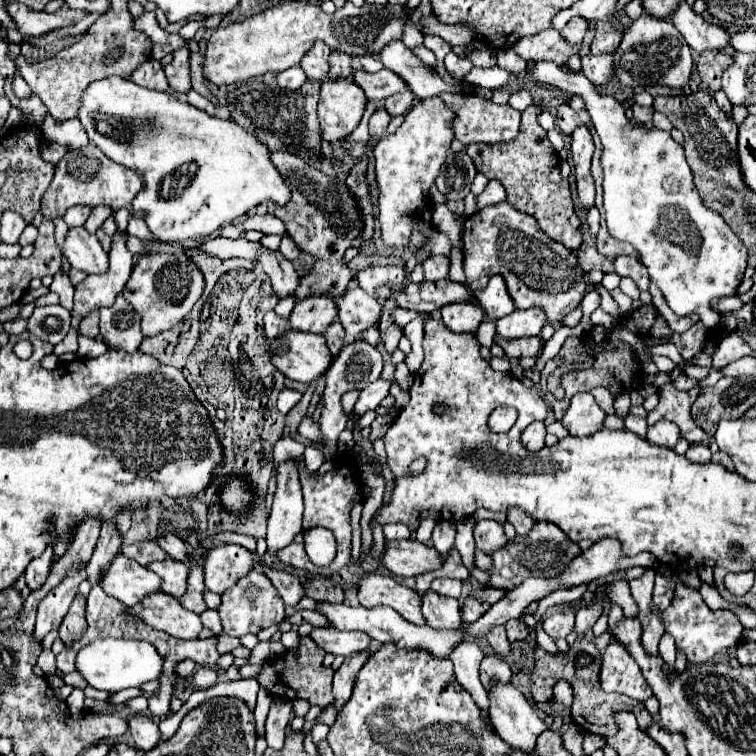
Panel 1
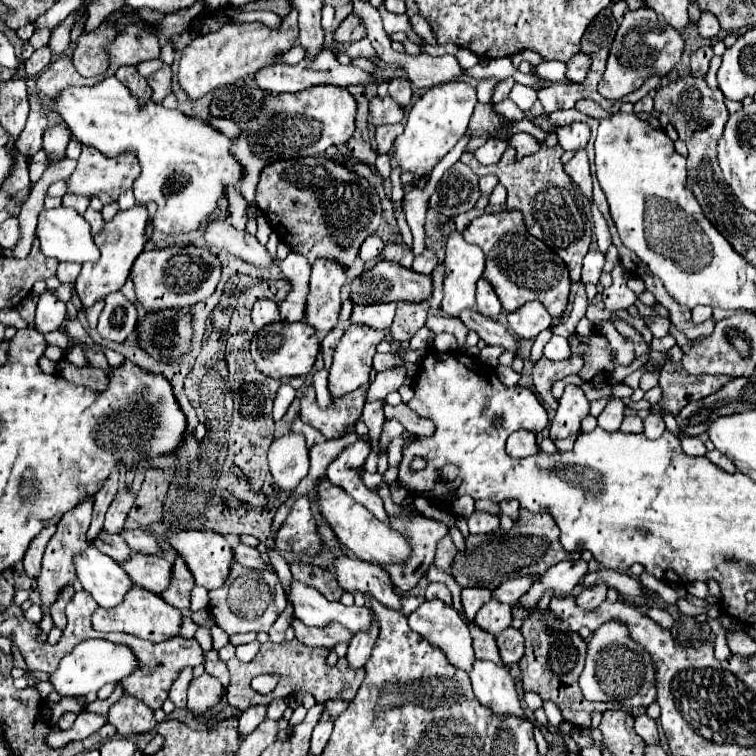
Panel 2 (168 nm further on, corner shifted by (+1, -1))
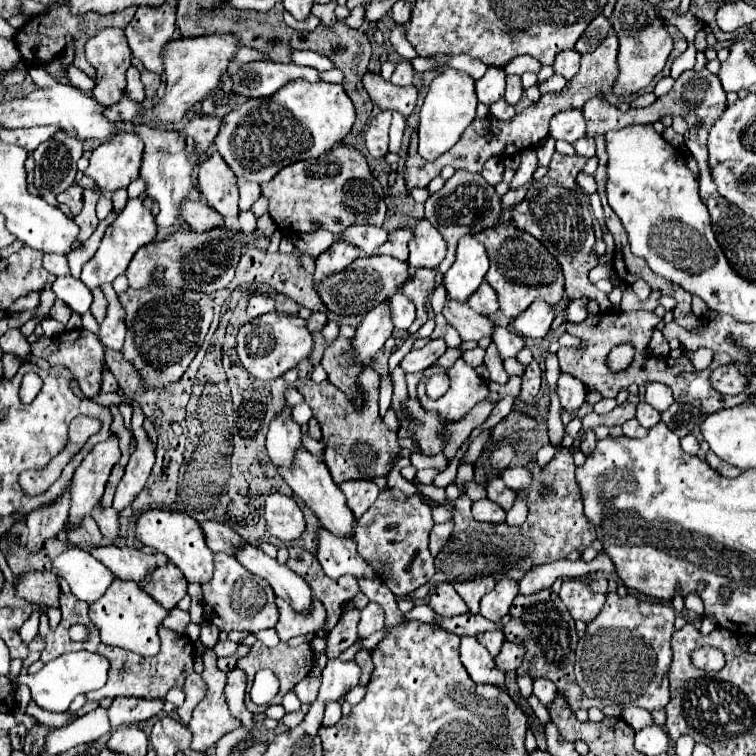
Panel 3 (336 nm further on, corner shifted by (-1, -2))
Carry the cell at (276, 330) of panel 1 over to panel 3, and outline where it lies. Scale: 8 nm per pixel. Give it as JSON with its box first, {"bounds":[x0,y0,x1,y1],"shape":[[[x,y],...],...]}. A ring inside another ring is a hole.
{"bounds":[246,296,274,320],"shape":[[[250,296],[248,306],[246,306],[246,314],[250,320],[272,310],[274,310],[274,300],[270,296]]]}

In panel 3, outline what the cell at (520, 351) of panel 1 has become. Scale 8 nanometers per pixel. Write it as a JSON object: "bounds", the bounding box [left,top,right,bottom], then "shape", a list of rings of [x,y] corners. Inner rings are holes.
{"bounds":[442,298,494,340],"shape":[[[448,298],[442,308],[442,314],[448,320],[448,324],[458,330],[462,340],[480,340],[484,336],[492,336],[494,322],[488,316],[468,308],[468,304],[464,302]]]}

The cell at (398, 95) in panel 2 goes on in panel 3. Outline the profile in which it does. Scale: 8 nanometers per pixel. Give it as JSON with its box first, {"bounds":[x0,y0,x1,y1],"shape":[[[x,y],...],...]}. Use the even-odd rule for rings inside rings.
{"bounds":[390,60,414,86],"shape":[[[402,60],[396,64],[396,72],[392,74],[390,82],[396,86],[408,86],[408,84],[412,84],[412,78],[414,78],[412,64],[408,60]]]}

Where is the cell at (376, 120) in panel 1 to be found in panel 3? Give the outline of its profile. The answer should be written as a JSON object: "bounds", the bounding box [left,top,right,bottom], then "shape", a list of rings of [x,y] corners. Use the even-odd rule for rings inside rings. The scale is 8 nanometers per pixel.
{"bounds":[364,72,418,116],"shape":[[[366,72],[364,88],[370,94],[372,102],[382,110],[398,110],[404,116],[410,116],[416,106],[416,96],[418,96],[416,86],[394,86],[380,74]]]}

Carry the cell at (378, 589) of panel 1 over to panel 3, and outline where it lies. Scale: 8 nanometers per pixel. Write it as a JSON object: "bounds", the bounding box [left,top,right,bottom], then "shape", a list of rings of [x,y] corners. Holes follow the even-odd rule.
{"bounds":[316,526,376,578],"shape":[[[318,526],[316,534],[316,558],[330,578],[340,578],[344,574],[352,574],[356,578],[376,578],[376,572],[358,554],[356,540],[352,536],[334,536],[324,526]]]}

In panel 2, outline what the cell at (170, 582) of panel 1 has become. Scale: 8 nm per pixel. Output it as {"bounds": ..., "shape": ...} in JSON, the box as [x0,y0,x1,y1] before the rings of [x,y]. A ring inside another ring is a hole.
{"bounds":[122,553,172,593],"shape":[[[134,553],[130,561],[122,563],[126,573],[134,579],[138,587],[144,587],[152,593],[162,593],[170,585],[172,563],[160,555],[142,555]]]}

